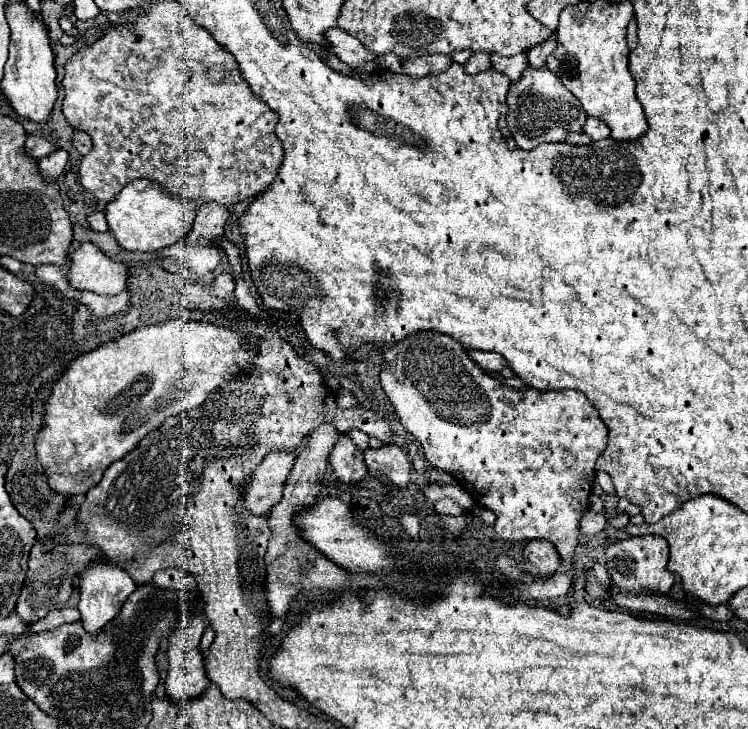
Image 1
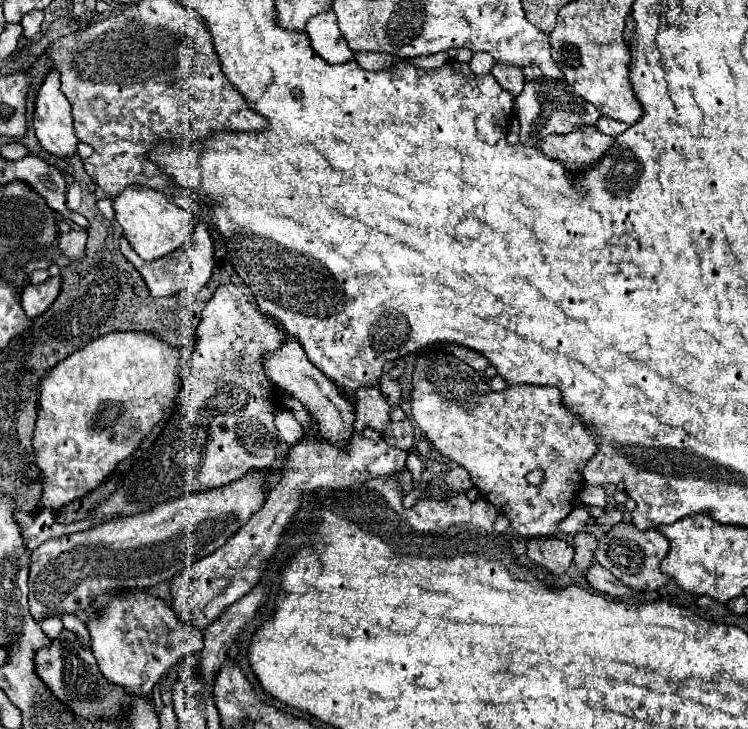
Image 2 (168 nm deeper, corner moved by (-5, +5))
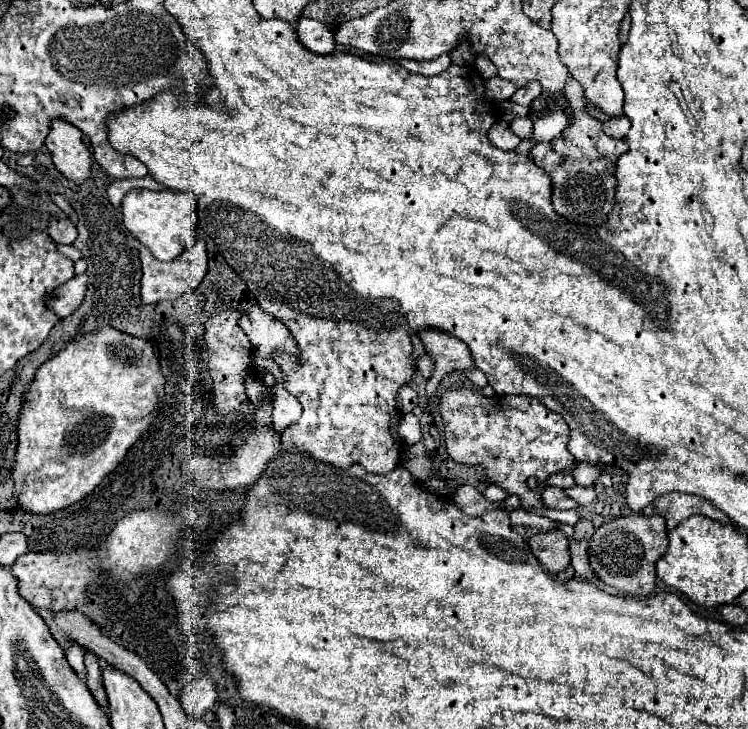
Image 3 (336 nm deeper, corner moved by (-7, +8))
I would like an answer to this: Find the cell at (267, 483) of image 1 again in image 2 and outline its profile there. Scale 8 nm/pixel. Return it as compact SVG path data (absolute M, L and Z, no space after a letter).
M266 468L256 470L254 474L246 474L240 480L234 480L226 486L212 488L206 492L188 492L176 500L158 504L148 512L112 518L90 530L44 542L30 554L28 604L32 618L40 622L50 616L76 614L78 610L88 610L98 596L128 588L152 588L160 582L170 580L178 572L184 572L184 568L188 568L190 564L202 560L202 556L208 556L216 548L220 548L264 504L266 496L262 486L266 482L266 476L268 476Z

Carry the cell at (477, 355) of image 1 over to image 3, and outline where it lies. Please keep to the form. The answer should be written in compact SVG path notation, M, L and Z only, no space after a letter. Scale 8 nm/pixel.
M426 329L420 333L420 339L426 347L426 353L434 359L434 373L426 385L426 396L435 396L437 387L446 373L474 369L472 353L464 341L436 329Z

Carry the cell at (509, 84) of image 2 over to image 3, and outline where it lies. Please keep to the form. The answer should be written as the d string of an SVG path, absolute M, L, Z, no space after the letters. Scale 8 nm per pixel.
M492 77L486 81L486 95L490 101L506 101L512 97L512 93L516 91L516 85L512 85L512 81L504 81L502 77Z

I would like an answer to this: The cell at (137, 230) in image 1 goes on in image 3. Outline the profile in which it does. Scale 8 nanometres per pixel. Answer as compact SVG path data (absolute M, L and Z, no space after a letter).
M134 189L128 191L122 199L122 223L124 227L152 251L152 255L160 261L172 261L196 241L196 227L198 227L198 213L196 213L196 199L192 193L182 191L148 191L148 189Z

